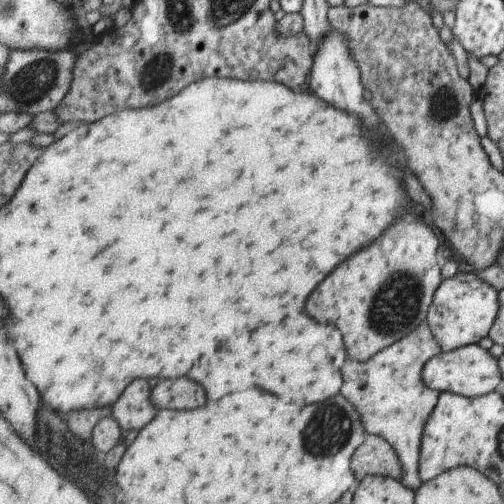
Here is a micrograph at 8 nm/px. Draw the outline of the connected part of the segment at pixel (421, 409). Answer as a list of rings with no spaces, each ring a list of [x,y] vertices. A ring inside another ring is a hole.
[[[422,322],[411,334],[407,334],[407,338],[400,338],[386,346],[369,361],[360,363],[348,358],[343,365],[345,386],[341,394],[352,402],[362,416],[367,434],[380,436],[393,447],[403,470],[399,482],[411,490],[421,484],[417,476],[421,431],[439,397],[439,392],[423,382],[422,370],[425,363],[440,352],[441,347],[431,334],[430,327]]]

